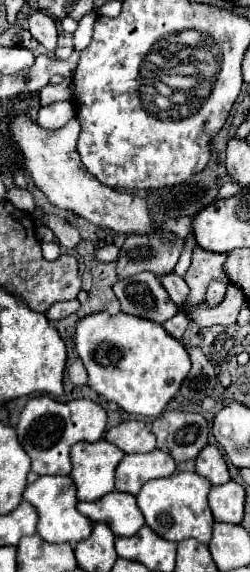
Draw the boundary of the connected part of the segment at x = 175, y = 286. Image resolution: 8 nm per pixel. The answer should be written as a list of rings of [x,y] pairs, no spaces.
[[[175,273],[163,275],[163,277],[161,277],[161,285],[165,287],[165,291],[169,293],[169,297],[171,297],[173,303],[177,303],[177,305],[181,305],[181,303],[187,299],[187,295],[189,295],[189,287],[187,287],[185,279],[179,277],[179,275],[175,275]]]

